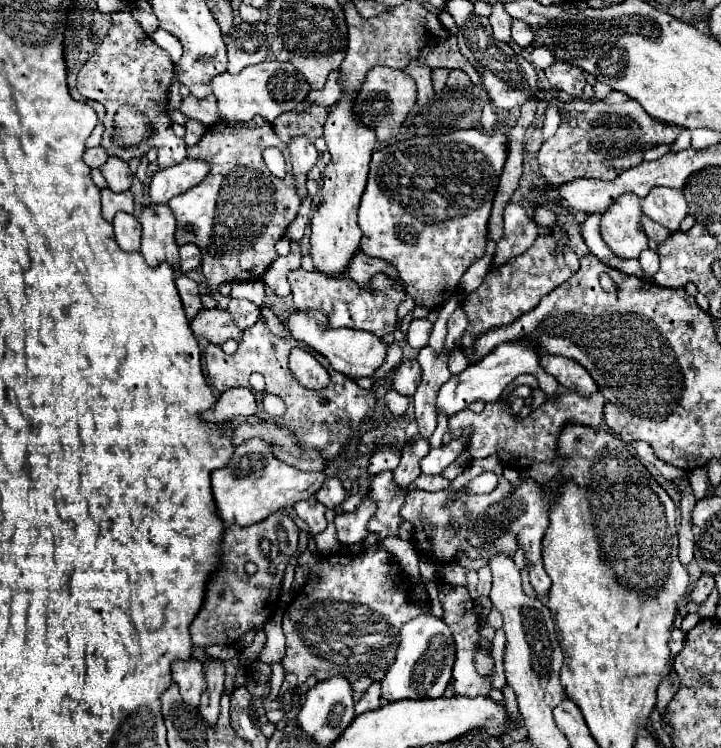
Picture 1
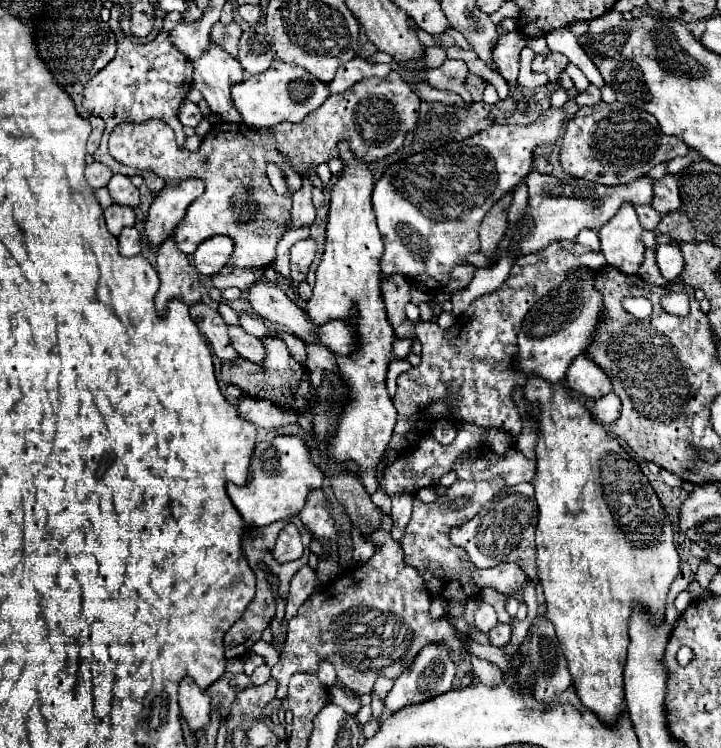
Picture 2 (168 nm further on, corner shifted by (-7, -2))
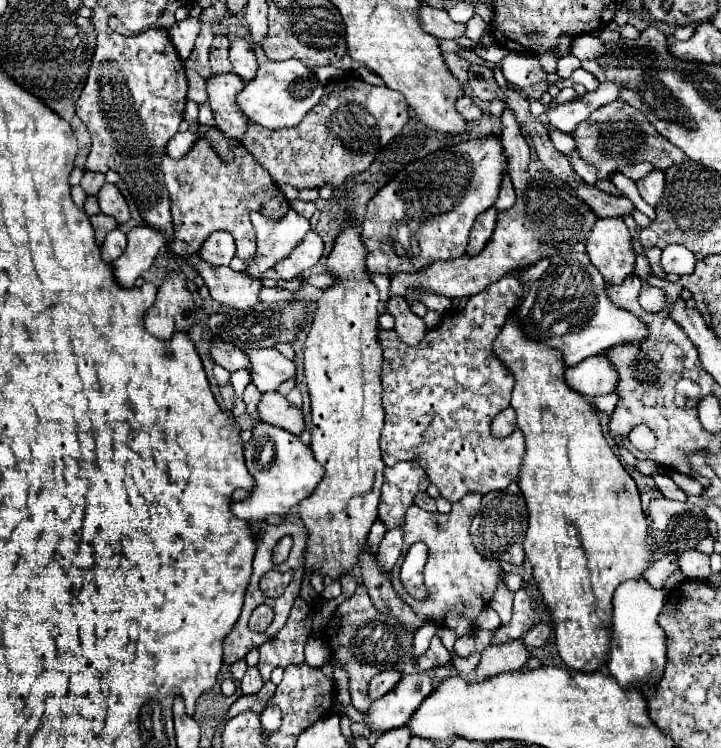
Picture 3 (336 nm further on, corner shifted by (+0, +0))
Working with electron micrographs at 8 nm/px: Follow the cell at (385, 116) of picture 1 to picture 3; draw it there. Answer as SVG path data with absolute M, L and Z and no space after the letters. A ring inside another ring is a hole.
M359 78L329 82L321 102L295 126L265 130L249 124L241 144L265 166L275 184L289 184L297 190L331 186L337 190L347 176L363 172L377 152L407 124L409 108L405 98L387 86L371 86Z

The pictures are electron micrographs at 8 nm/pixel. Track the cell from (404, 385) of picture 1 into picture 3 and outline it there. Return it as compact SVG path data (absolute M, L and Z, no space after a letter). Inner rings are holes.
M511 272L507 276L503 276L499 282L487 286L481 294L475 294L469 298L467 302L467 310L453 310L453 312L447 312L441 320L441 324L433 330L429 330L425 334L425 338L409 348L401 342L401 338L397 338L397 332L395 330L381 330L379 332L379 342L381 342L381 348L383 348L383 364L381 364L381 386L383 386L383 392L381 392L381 400L383 400L383 410L385 410L385 428L383 428L383 434L381 434L381 454L383 454L383 462L385 466L393 466L401 460L415 460L421 464L421 468L427 472L429 480L439 488L441 496L447 498L451 504L453 502L459 502L465 494L487 494L491 490L497 490L497 488L505 488L509 486L511 482L517 480L517 474L519 474L519 468L521 468L521 460L523 460L523 454L525 454L525 440L522 432L516 429L512 435L506 438L495 438L491 434L491 422L493 418L505 410L509 406L509 400L511 400L511 390L513 390L513 376L509 374L509 370L491 354L491 346L493 346L493 340L497 338L497 334L501 332L505 320L509 318L511 310L515 308L515 304L521 300L523 296L523 286L521 282L517 280L517 272Z

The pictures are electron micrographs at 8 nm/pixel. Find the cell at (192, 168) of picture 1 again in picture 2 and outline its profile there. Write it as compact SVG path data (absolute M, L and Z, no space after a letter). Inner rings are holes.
M188 178L180 180L180 184L168 184L154 196L146 218L146 240L150 244L160 244L168 234L174 232L178 222L182 220L186 208L204 194L204 180Z

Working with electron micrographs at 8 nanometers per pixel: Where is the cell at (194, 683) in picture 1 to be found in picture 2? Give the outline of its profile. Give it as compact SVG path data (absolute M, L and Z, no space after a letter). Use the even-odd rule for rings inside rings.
M184 676L180 682L178 702L180 702L182 716L188 720L188 726L192 732L196 732L208 724L212 698L210 698L208 690L198 688L190 676Z

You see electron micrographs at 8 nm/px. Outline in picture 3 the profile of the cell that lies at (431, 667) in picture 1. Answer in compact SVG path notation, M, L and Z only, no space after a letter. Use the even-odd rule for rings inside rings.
M419 672L419 674L409 674L403 676L401 682L385 696L381 696L379 700L375 700L371 704L371 708L367 712L359 712L355 710L351 704L349 706L339 706L339 716L347 716L351 722L363 722L369 726L371 732L387 732L393 728L401 728L409 722L409 718L413 716L413 712L419 708L419 704L433 692L433 682L431 676L427 672Z

